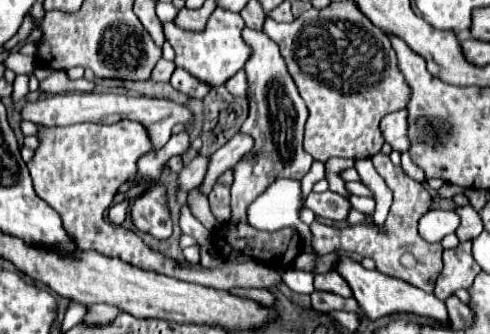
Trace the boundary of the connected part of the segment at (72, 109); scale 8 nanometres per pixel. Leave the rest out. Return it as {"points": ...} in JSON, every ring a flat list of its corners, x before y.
{"points":[[57,94,49,96,45,100,37,100,27,104,21,110,21,120,29,120,33,124,43,124,43,126,71,126,79,122,97,122,97,124,111,124,113,120,137,120,141,122,147,130,149,136,153,138,153,146,161,148,167,144,171,138,171,128,175,124,191,126,193,124,193,112,167,98,143,98,143,96,117,96,117,94]]}

